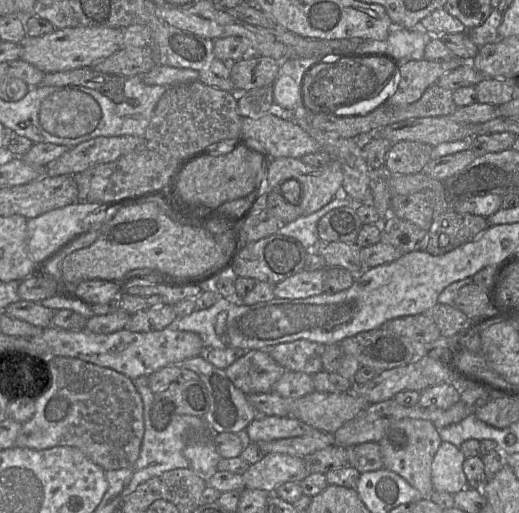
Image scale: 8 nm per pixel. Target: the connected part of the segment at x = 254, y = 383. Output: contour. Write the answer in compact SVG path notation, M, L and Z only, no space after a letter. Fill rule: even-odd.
M249 350L224 371L233 385L248 395L270 392L285 369L266 350Z

